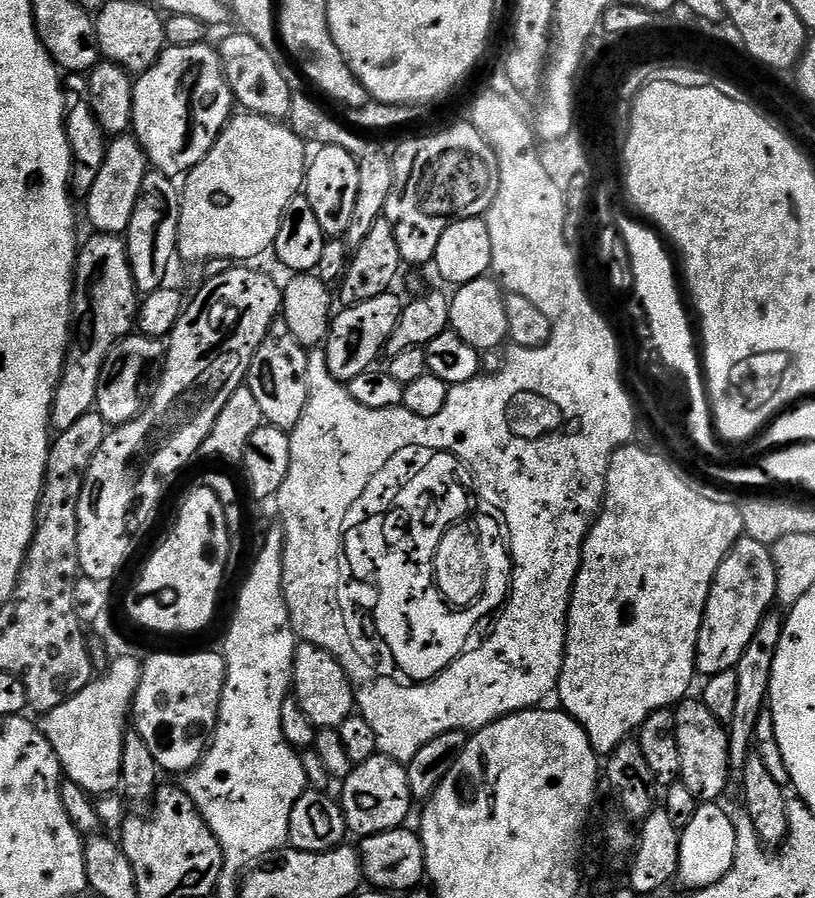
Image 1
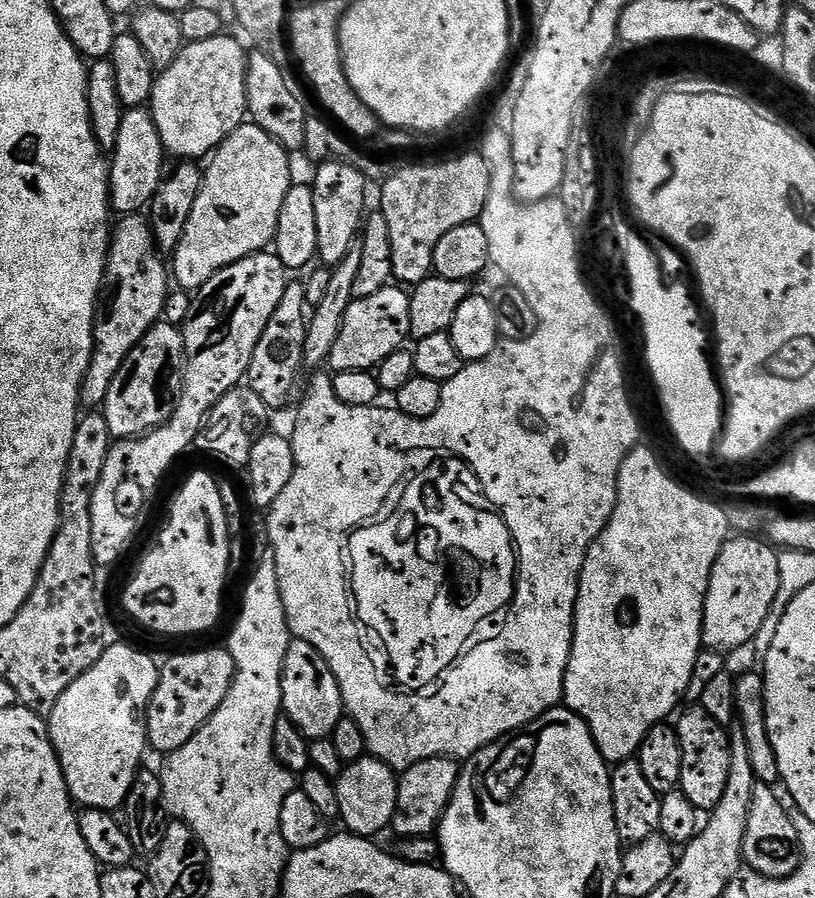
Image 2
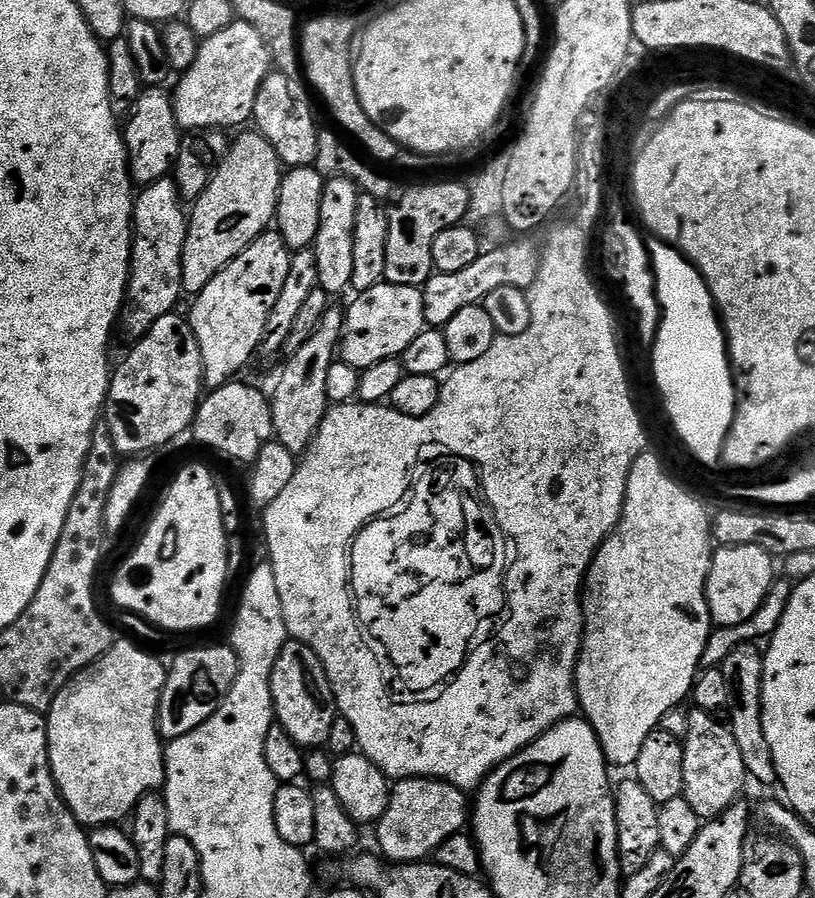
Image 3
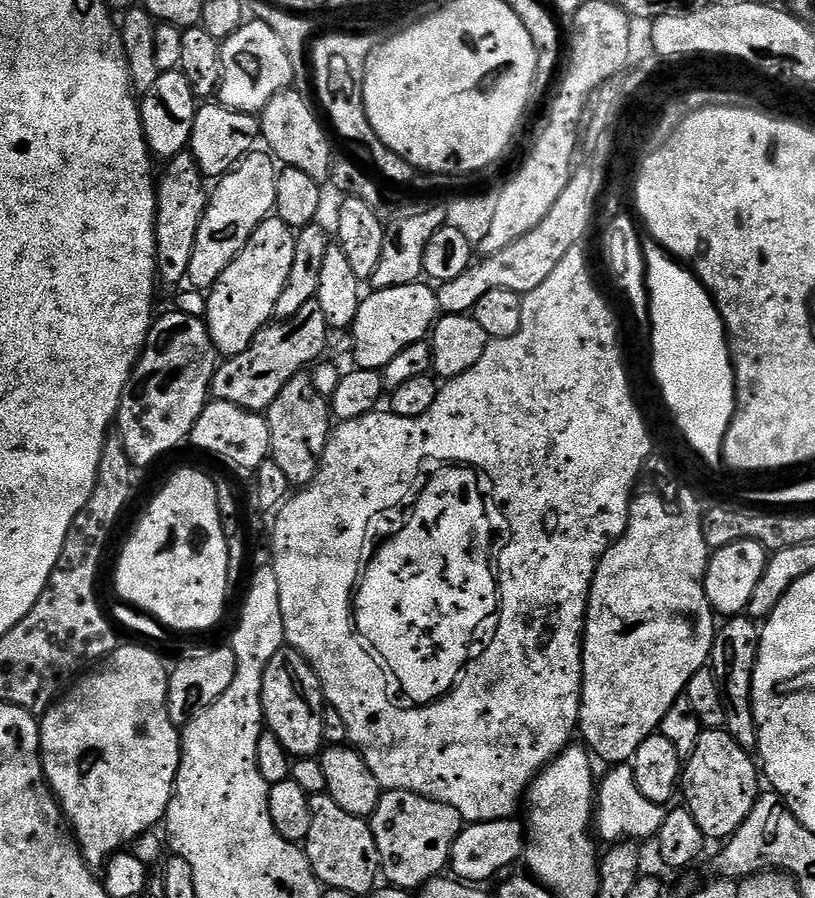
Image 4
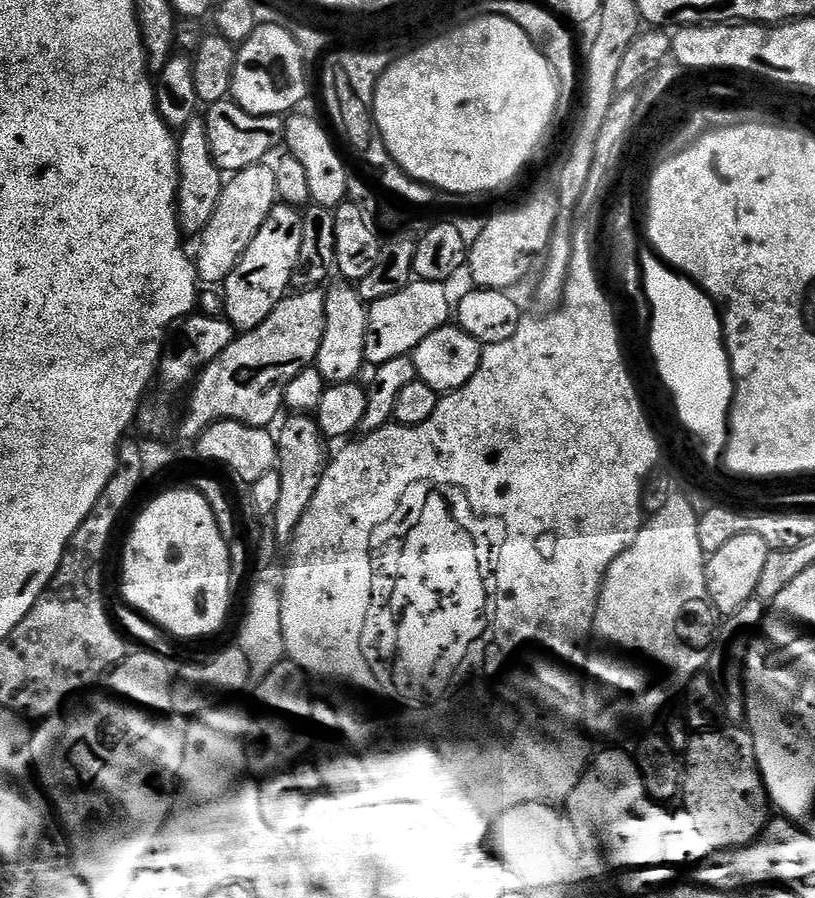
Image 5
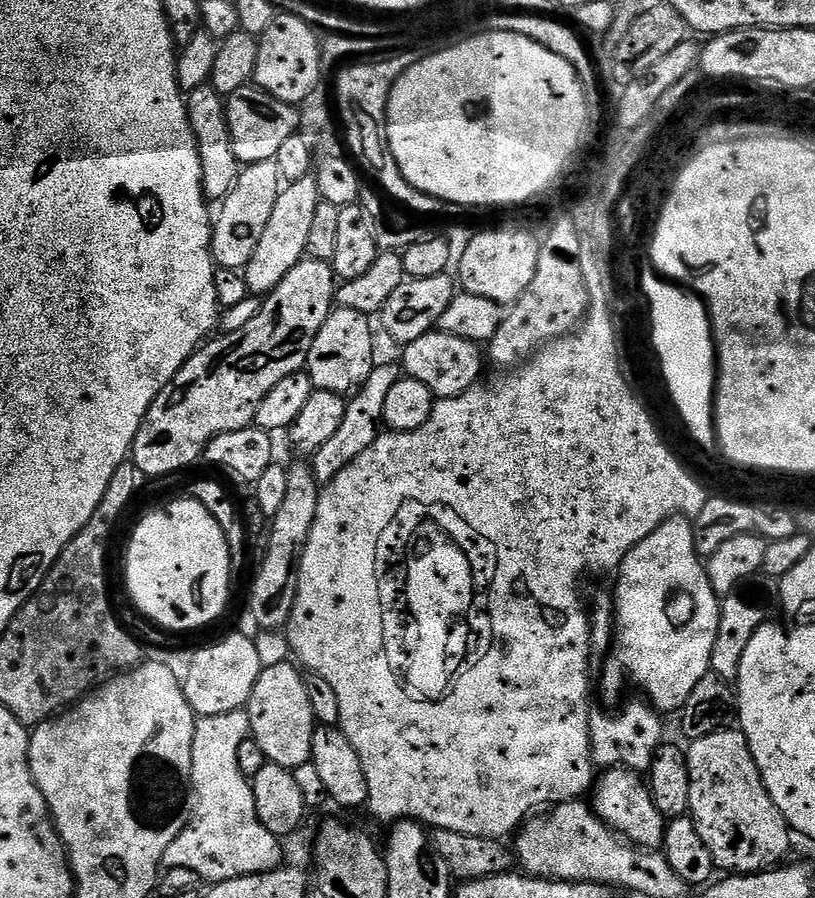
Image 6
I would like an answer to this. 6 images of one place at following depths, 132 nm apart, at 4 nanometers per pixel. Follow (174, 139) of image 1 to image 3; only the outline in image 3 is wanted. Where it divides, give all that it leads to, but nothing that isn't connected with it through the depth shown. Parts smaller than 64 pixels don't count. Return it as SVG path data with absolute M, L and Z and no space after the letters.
M236 19L233 24L226 26L226 30L201 43L194 66L179 77L180 85L176 92L174 88L172 105L181 129L229 130L249 123L258 90L273 68L272 55L262 34L258 34L258 30L254 30L254 26L246 21Z

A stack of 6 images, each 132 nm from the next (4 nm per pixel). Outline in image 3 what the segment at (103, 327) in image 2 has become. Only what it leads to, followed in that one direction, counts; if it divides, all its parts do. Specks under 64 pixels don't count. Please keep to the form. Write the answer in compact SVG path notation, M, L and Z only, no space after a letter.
M165 178L139 189L132 211L132 273L118 321L119 331L124 331L129 341L135 342L148 333L150 326L173 311L182 297L182 262L189 219L186 201L175 179Z

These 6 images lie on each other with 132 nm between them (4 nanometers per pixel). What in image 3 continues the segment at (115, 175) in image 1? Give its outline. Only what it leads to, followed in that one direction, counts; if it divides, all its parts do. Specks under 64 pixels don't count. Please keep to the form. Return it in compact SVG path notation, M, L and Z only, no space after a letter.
M148 86L141 91L122 128L128 151L133 185L143 186L165 179L173 171L182 139L182 129L172 105L172 96L164 86Z

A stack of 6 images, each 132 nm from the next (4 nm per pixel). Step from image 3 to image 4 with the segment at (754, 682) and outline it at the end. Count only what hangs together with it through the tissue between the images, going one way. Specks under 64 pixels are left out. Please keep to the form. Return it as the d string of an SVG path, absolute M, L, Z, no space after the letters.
M747 614L725 619L719 625L710 657L710 667L718 678L718 686L722 690L722 706L726 710L724 728L730 738L738 742L738 746L749 750L755 749L758 742L752 709L752 675L760 649L760 630L761 625Z

